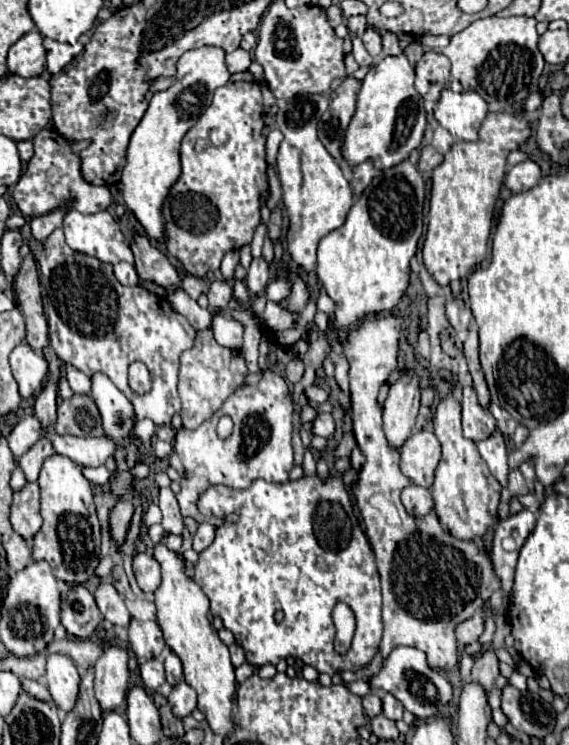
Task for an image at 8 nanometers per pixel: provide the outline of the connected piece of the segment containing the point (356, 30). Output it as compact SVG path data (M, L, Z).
M364 15L350 17L346 25L348 25L348 31L350 31L350 37L360 37L366 31L366 17Z

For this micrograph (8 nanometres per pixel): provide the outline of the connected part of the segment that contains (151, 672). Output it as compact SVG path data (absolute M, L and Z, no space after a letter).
M150 659L146 663L140 665L140 675L142 675L142 683L148 691L156 691L164 681L164 663L158 659Z

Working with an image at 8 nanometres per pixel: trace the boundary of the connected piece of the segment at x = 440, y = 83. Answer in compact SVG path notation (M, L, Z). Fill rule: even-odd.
M428 51L416 63L416 89L428 101L438 101L442 89L450 85L450 61L446 55Z

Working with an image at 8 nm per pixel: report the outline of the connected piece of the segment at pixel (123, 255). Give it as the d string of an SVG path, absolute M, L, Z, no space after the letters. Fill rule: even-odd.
M70 209L64 215L64 235L66 243L74 251L94 255L106 263L134 263L134 256L120 231L120 225L108 211L84 215Z

